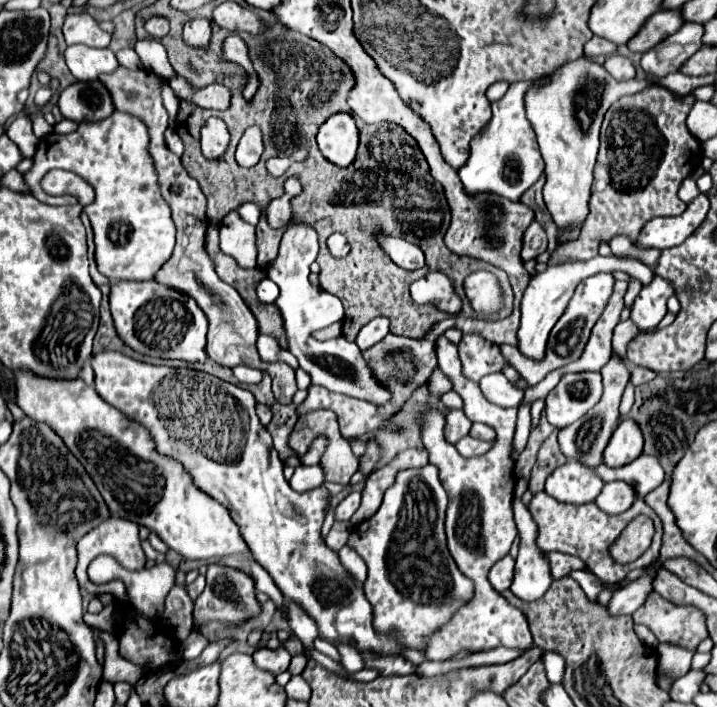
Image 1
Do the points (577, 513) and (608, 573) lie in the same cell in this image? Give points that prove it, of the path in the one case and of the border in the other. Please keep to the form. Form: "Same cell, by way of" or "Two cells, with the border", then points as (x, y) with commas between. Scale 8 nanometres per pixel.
Same cell, by way of (595, 540)

